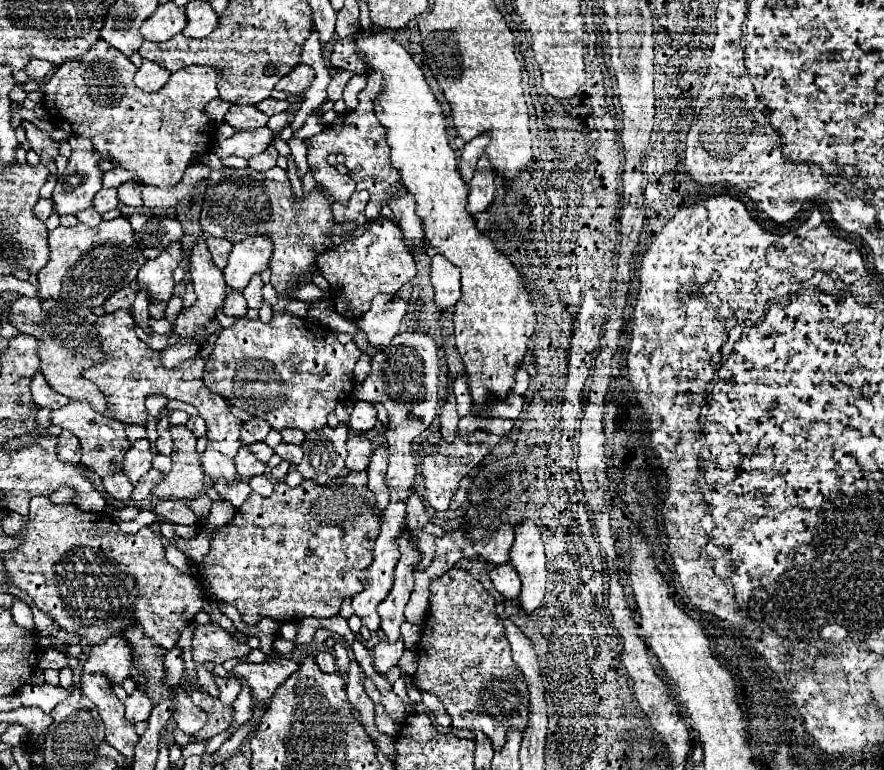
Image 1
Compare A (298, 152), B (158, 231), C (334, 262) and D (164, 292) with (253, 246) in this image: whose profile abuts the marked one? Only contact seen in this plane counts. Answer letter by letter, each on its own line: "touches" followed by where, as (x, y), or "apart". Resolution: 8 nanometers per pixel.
A: apart
B: apart
C: apart
D: apart

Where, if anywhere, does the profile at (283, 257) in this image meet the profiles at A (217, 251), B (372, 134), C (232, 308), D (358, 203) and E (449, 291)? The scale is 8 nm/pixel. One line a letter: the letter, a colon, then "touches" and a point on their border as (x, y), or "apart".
A: touches (221, 237)
B: touches (324, 193)
C: apart
D: touches (331, 212)
E: apart

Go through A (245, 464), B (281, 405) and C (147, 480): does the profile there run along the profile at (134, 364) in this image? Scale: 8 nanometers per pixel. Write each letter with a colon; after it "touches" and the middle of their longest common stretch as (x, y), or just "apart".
A: touches (234, 463)
B: touches (208, 387)
C: apart

